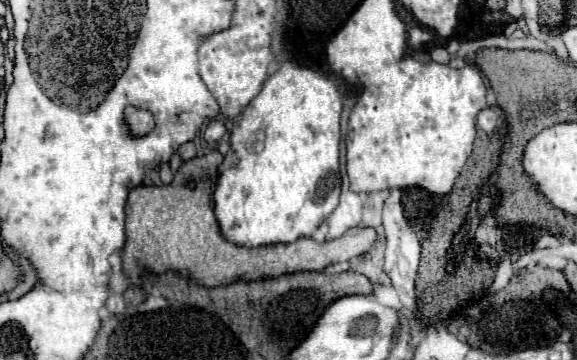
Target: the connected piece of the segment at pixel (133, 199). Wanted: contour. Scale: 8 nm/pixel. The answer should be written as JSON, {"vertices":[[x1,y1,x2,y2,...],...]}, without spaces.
{"vertices":[[212,151,210,155,186,161,170,185,140,185,130,189,126,203,126,245,122,253,126,277,140,279,144,269,154,273,174,269,204,287,218,287,240,279,252,281,294,271,322,271,338,261,350,261,364,255,378,241,376,229,352,227,342,237,324,243,312,237,300,237,290,245,274,243,262,247,242,247,230,243,222,237,212,207,218,165,222,161,224,155]]}

